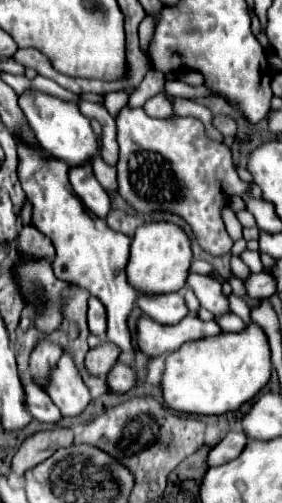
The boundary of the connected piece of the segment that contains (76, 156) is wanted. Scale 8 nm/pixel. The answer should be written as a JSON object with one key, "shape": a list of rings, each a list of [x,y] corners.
{"shape":[[[28,89],[20,95],[20,109],[22,109],[24,117],[28,119],[38,143],[48,153],[62,159],[66,165],[70,165],[70,167],[86,165],[88,159],[98,153],[98,145],[96,145],[96,137],[90,127],[90,121],[80,113],[80,109],[74,101],[62,101],[48,93]]]}

